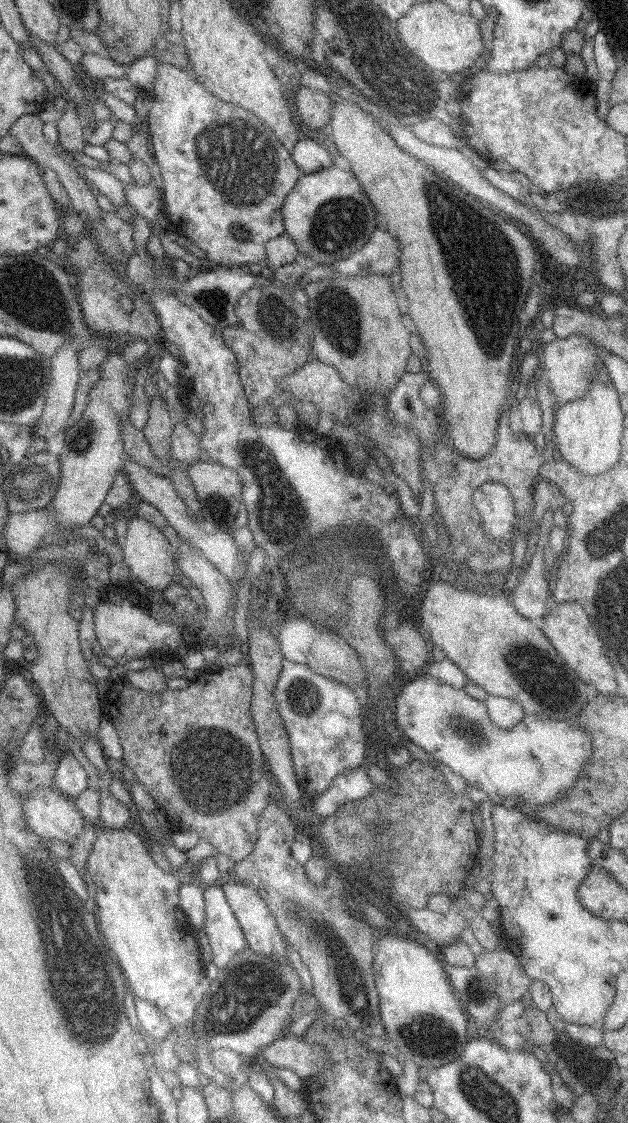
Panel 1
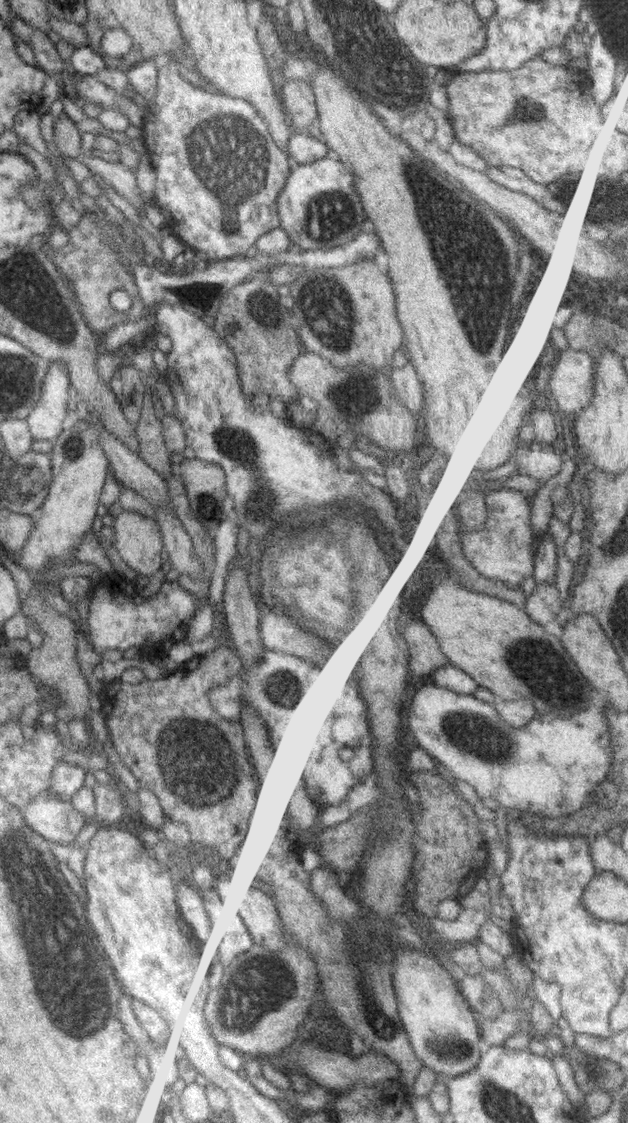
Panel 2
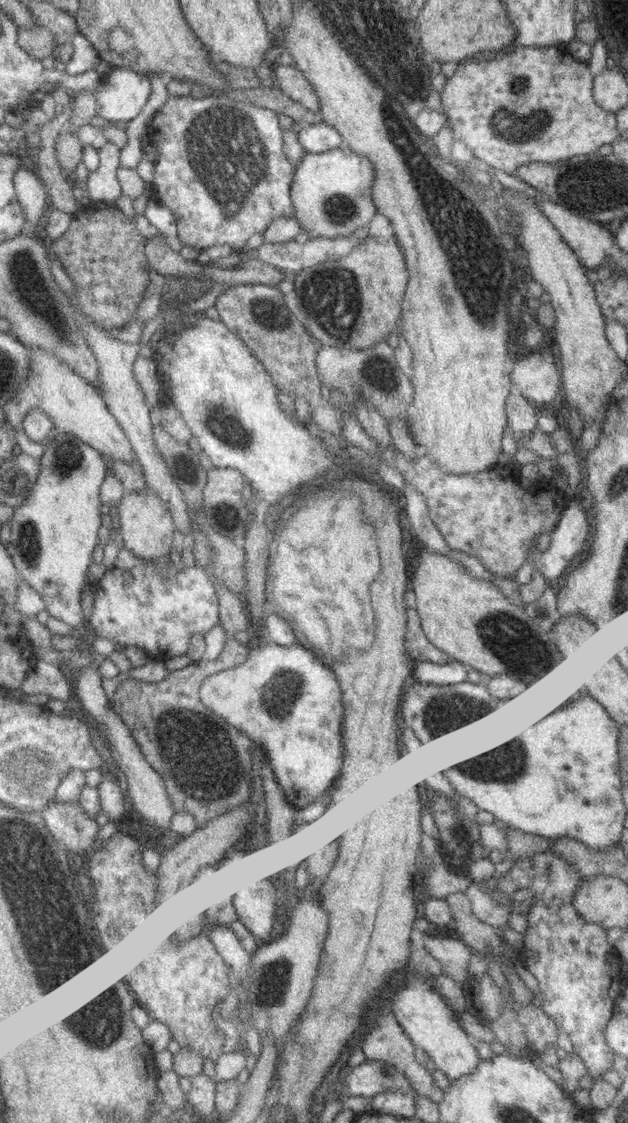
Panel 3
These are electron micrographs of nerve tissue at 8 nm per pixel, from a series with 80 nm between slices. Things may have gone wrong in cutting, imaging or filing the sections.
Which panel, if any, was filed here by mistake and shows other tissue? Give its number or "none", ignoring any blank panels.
none

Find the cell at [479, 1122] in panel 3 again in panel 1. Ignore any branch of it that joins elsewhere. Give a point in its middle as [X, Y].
[503, 1099]

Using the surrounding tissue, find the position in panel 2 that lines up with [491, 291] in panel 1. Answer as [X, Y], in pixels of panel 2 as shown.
[481, 286]

